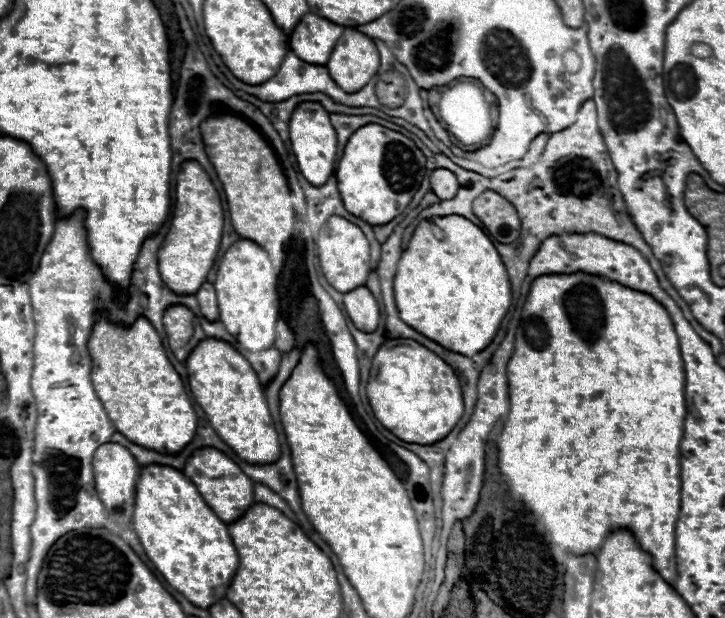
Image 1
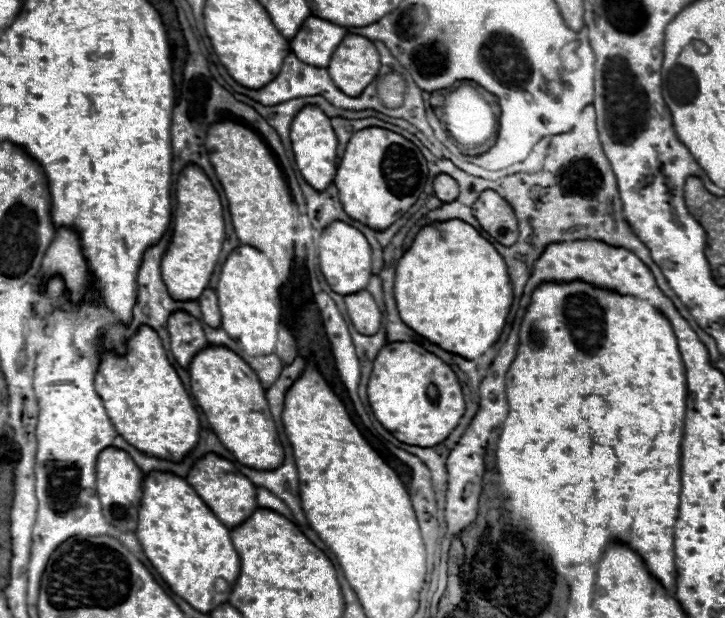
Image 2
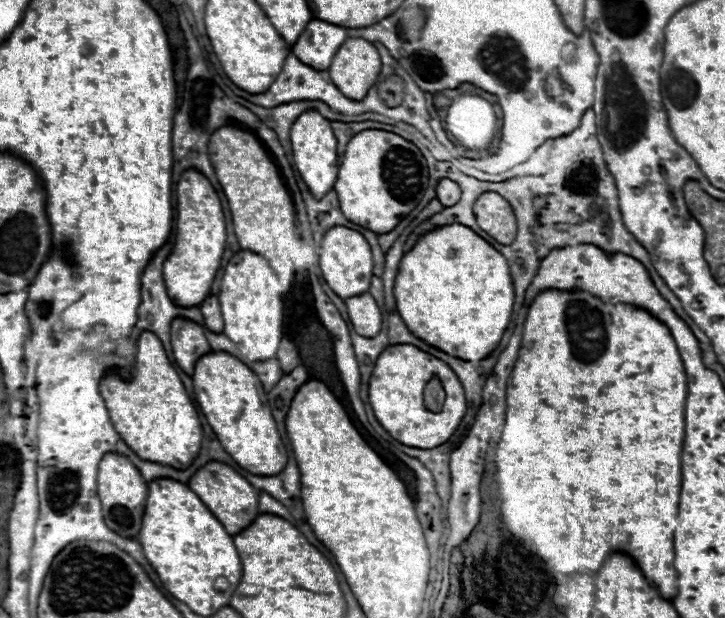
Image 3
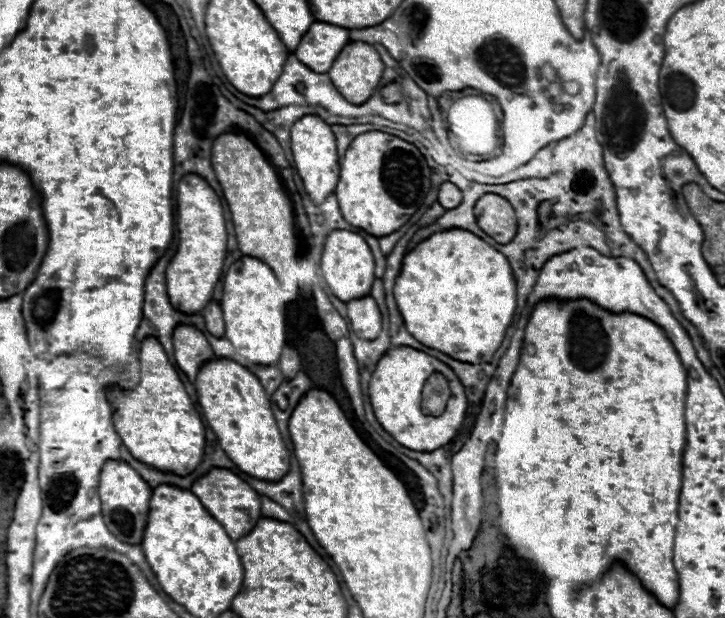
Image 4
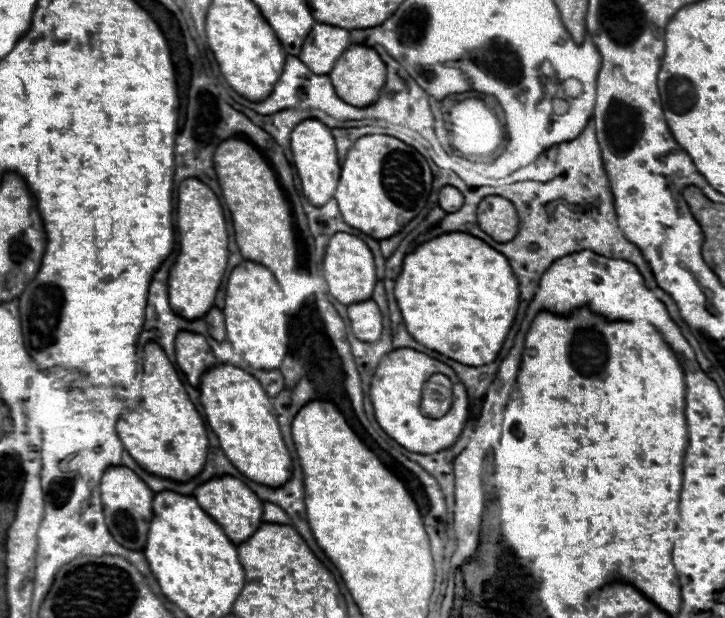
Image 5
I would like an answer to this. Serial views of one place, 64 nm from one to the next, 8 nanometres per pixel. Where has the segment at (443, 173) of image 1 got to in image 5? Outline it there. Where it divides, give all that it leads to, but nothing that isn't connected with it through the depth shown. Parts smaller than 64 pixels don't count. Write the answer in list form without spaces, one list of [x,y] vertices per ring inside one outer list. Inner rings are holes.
[[[444,186],[440,190],[440,196],[438,196],[438,202],[440,202],[440,208],[444,212],[458,212],[464,204],[464,196],[460,196],[460,192],[452,186]]]

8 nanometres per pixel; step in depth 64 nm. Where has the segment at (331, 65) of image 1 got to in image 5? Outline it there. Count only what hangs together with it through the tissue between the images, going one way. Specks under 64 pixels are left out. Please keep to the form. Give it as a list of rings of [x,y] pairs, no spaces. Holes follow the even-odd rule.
[[[352,44],[328,74],[336,94],[356,106],[366,108],[374,104],[386,84],[386,64],[378,52],[360,44]]]

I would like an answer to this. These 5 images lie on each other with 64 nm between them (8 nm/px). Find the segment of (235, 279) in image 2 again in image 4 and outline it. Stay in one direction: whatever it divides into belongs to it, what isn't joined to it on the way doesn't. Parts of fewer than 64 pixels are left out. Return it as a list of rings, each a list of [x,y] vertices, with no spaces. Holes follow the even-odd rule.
[[[242,256],[234,262],[224,278],[222,314],[226,324],[224,338],[232,342],[238,354],[256,366],[278,364],[286,344],[286,310],[282,288],[270,266],[252,256]]]

